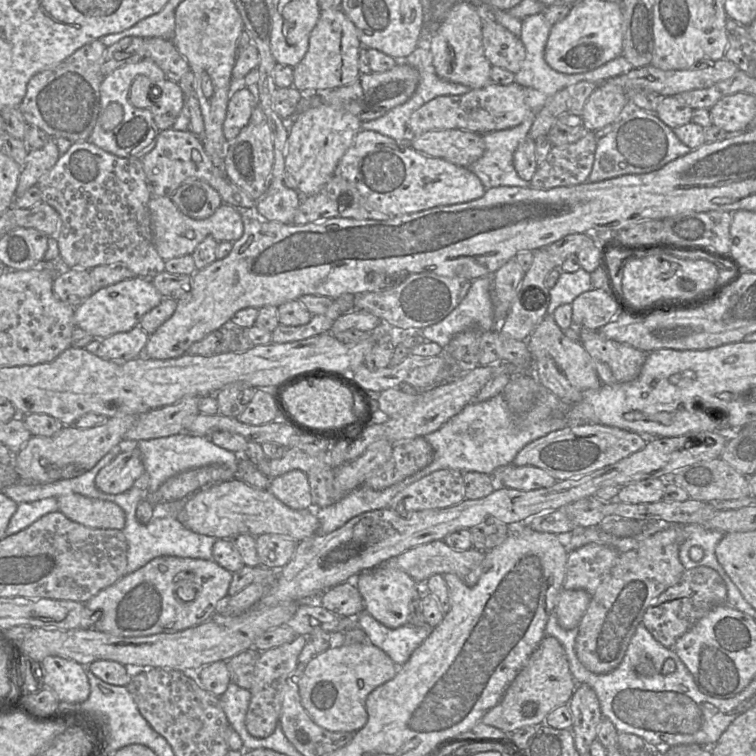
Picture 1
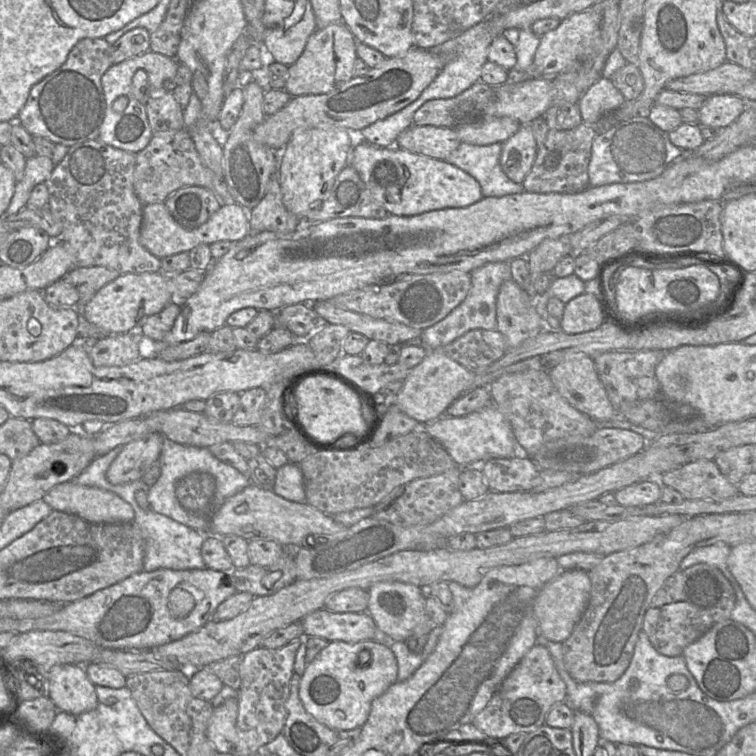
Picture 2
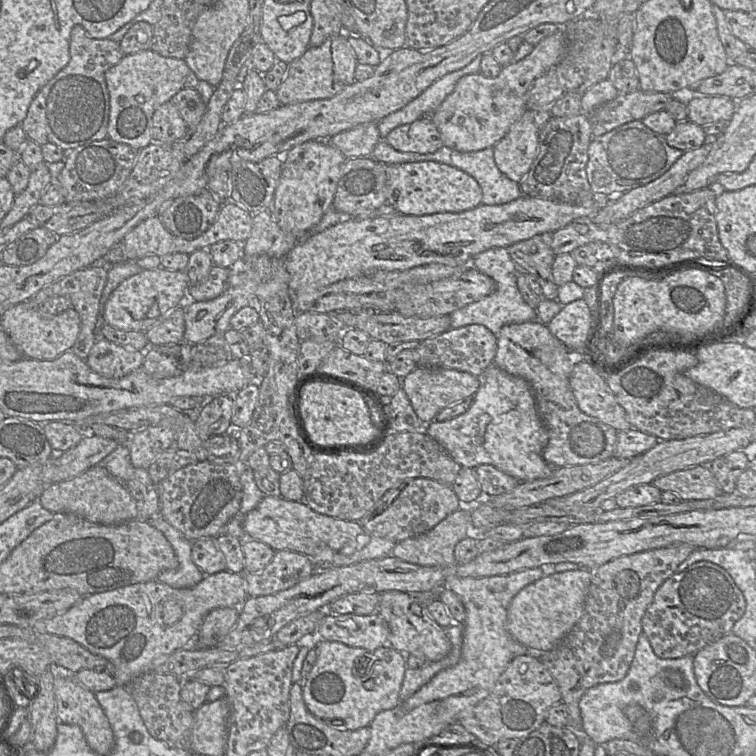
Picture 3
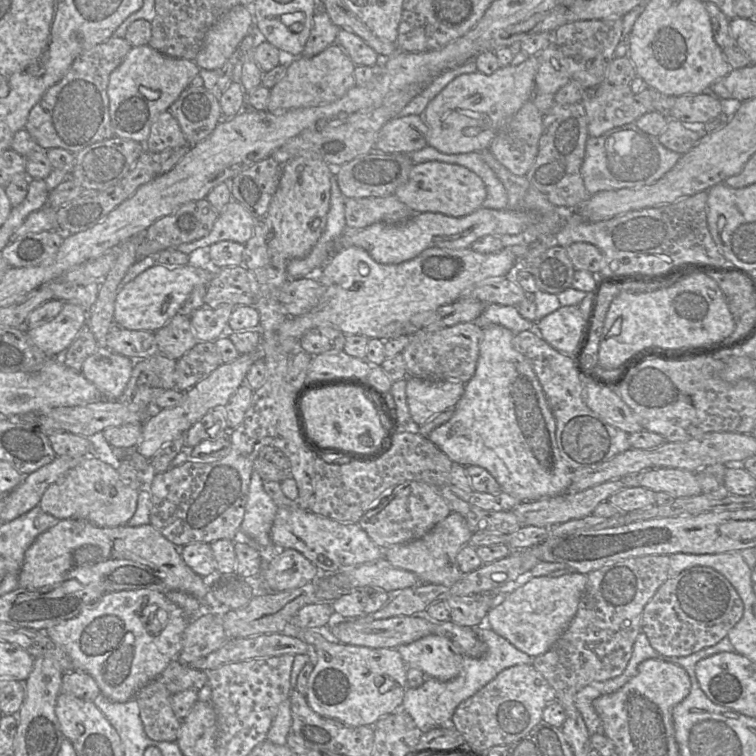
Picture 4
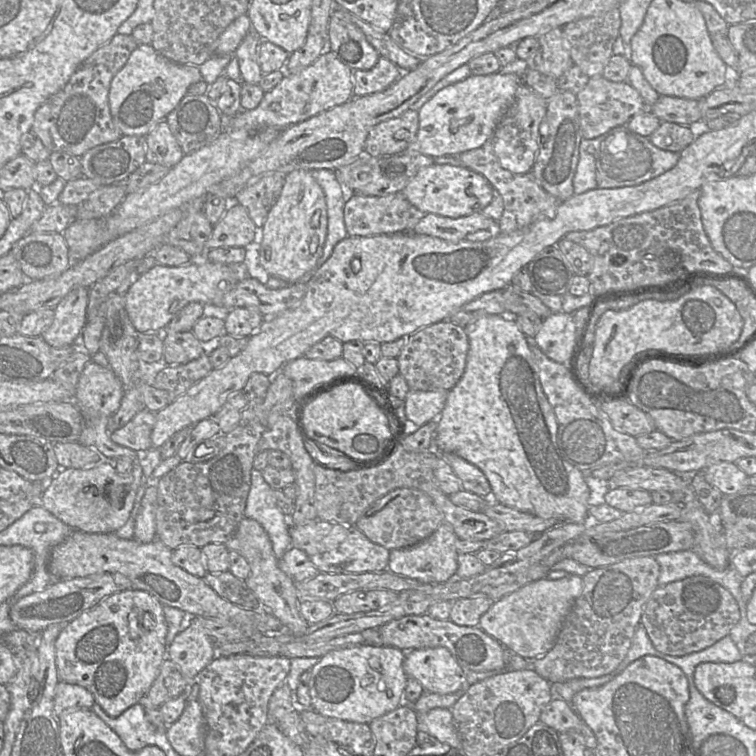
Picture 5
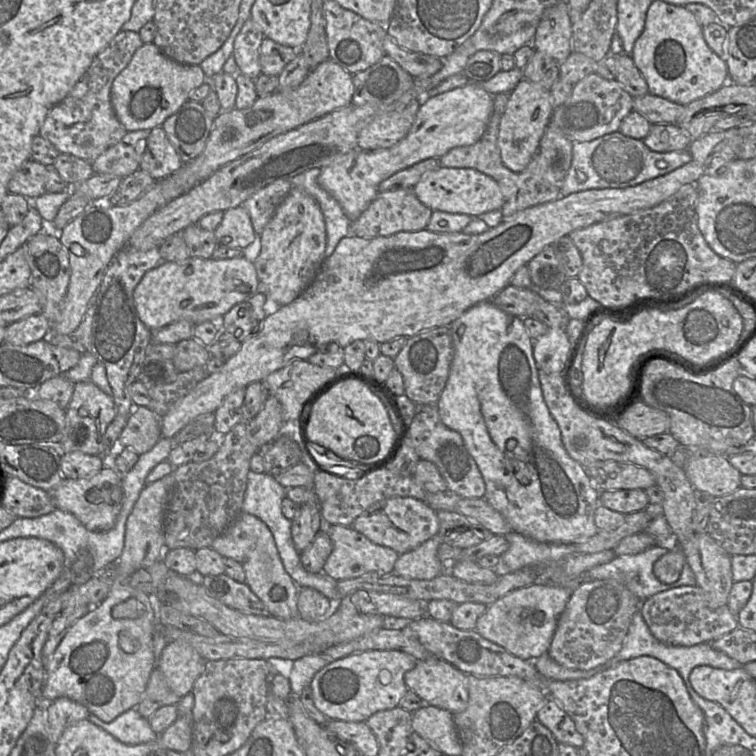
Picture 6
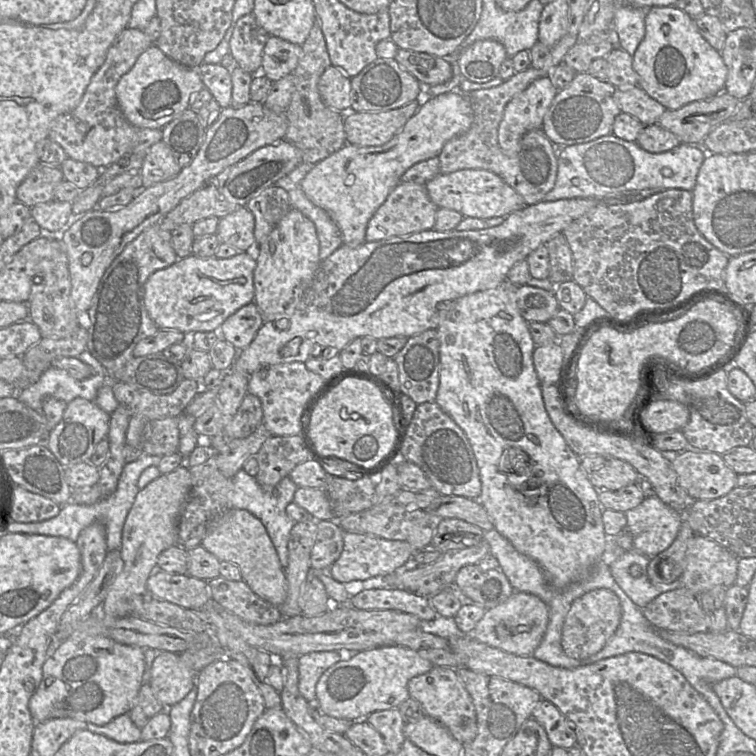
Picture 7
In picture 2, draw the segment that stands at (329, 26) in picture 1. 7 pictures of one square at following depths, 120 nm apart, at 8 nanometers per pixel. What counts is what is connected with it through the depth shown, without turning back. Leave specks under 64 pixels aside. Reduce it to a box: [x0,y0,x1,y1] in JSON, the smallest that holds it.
[284,21,357,97]

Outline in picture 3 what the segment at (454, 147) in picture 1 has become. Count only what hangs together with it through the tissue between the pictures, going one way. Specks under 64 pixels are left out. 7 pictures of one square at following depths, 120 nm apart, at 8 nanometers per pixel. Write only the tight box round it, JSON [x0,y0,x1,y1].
[384,117,444,154]

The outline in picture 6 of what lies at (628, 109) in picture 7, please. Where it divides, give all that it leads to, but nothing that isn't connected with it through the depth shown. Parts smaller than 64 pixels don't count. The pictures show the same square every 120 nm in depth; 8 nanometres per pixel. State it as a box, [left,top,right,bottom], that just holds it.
[633,93,685,124]

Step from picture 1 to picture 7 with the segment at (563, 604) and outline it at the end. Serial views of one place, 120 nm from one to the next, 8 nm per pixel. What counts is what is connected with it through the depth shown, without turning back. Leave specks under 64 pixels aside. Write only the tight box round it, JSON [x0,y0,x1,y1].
[471,591,549,656]

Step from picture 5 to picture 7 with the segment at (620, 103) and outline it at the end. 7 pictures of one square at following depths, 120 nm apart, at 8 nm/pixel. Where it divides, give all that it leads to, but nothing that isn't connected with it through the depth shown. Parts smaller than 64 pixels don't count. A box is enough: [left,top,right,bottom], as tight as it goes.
[543,72,622,147]

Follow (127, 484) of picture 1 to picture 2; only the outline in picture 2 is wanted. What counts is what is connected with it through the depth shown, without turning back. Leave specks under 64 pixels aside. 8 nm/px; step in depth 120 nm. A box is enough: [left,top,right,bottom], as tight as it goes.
[106,432,165,485]

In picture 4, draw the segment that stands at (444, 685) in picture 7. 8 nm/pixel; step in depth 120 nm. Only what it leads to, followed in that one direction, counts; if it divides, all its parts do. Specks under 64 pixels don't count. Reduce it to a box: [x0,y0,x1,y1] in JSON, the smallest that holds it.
[396,635,463,682]

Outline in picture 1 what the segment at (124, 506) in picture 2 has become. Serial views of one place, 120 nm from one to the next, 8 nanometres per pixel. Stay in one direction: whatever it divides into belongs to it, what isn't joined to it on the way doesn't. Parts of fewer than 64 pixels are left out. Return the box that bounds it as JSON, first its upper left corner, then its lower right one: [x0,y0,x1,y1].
[57,493,125,530]

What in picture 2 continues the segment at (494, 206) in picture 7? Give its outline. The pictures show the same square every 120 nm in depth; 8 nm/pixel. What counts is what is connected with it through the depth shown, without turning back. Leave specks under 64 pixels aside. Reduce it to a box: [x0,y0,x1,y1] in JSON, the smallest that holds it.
[350,139,481,216]

